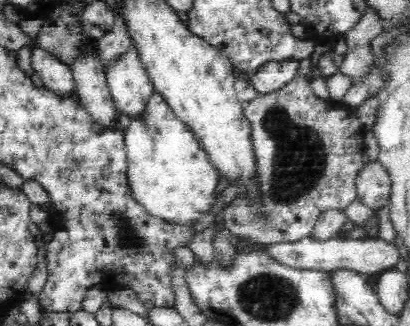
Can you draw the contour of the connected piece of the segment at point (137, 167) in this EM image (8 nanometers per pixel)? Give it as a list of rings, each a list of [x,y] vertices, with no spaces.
[[[154,91],[143,116],[123,130],[127,153],[127,178],[135,200],[153,217],[193,227],[212,211],[216,202],[219,171],[208,160],[191,129],[177,118],[163,95]]]

